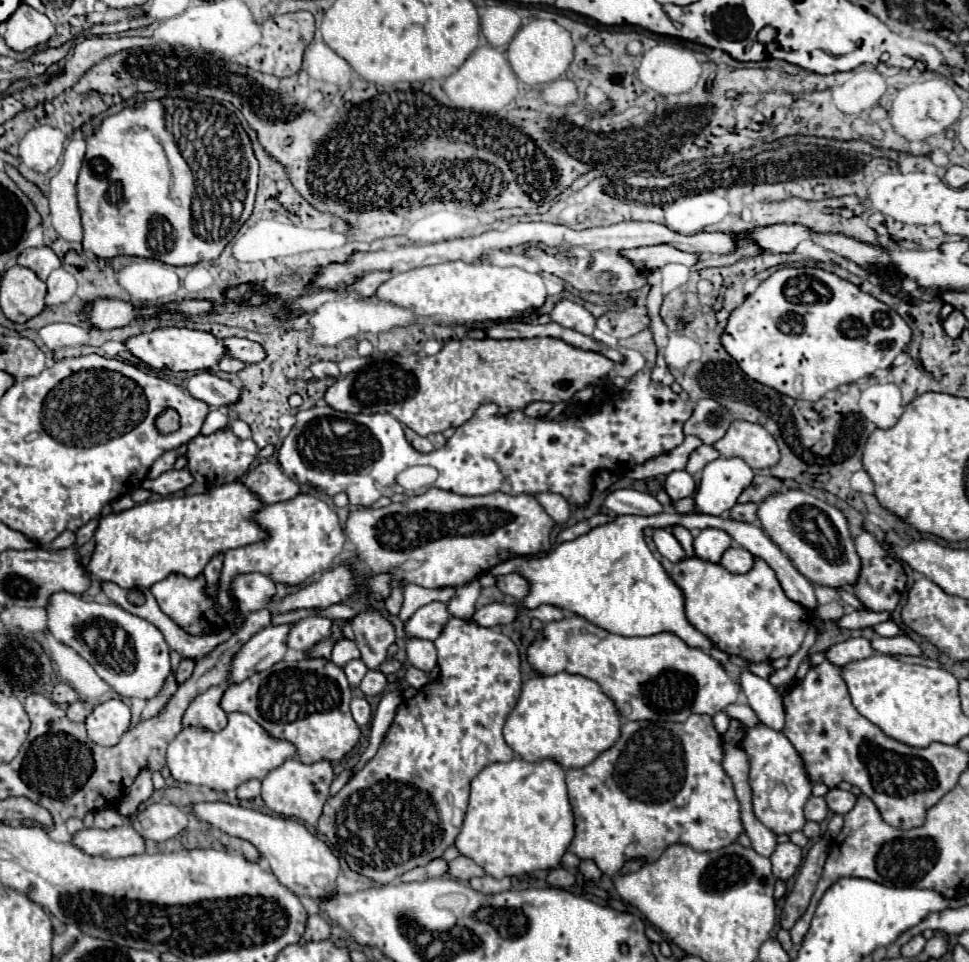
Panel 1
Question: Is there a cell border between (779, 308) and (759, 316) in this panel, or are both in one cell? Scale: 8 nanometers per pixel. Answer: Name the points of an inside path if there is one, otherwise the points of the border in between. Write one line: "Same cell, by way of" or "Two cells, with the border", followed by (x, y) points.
Same cell, by way of (765, 308)

